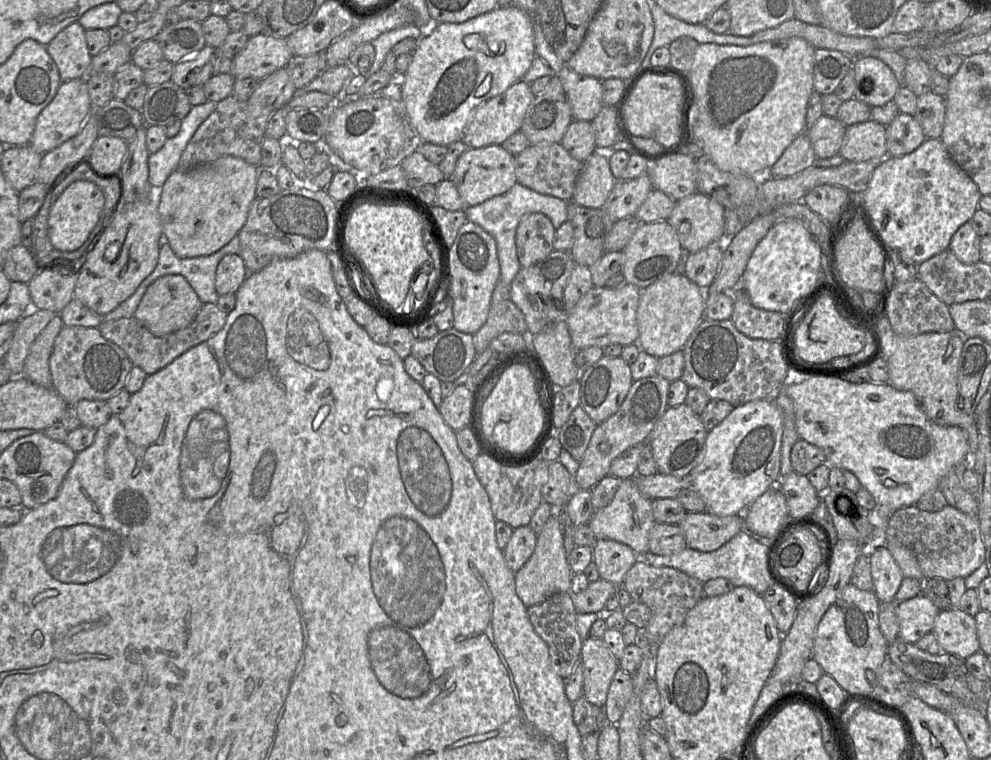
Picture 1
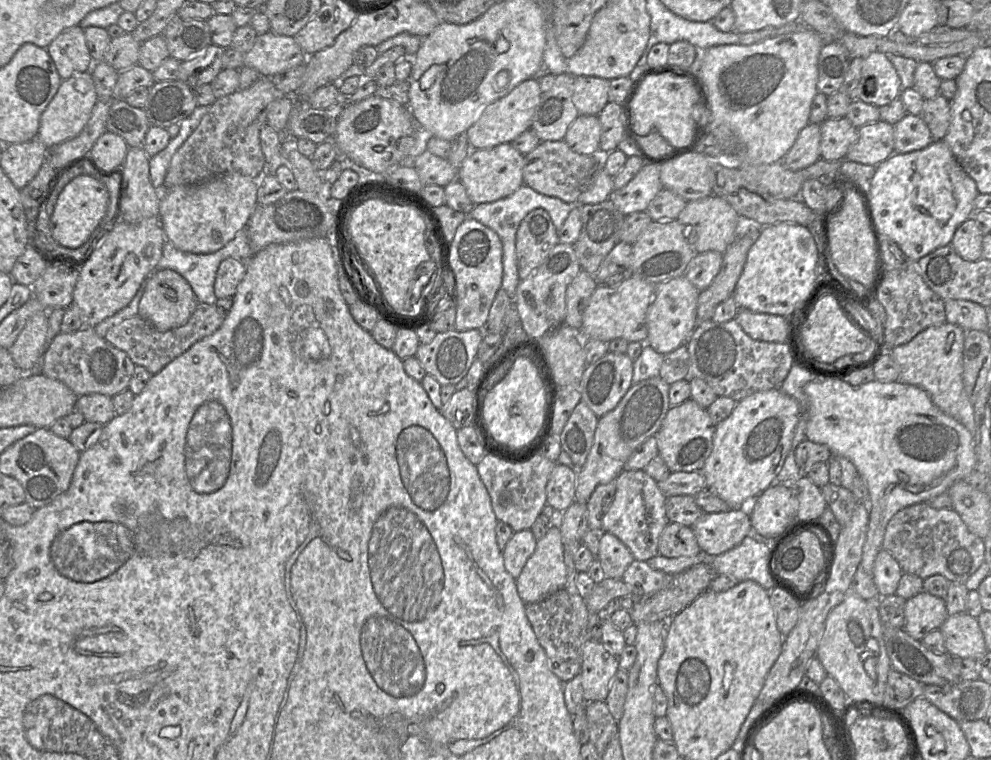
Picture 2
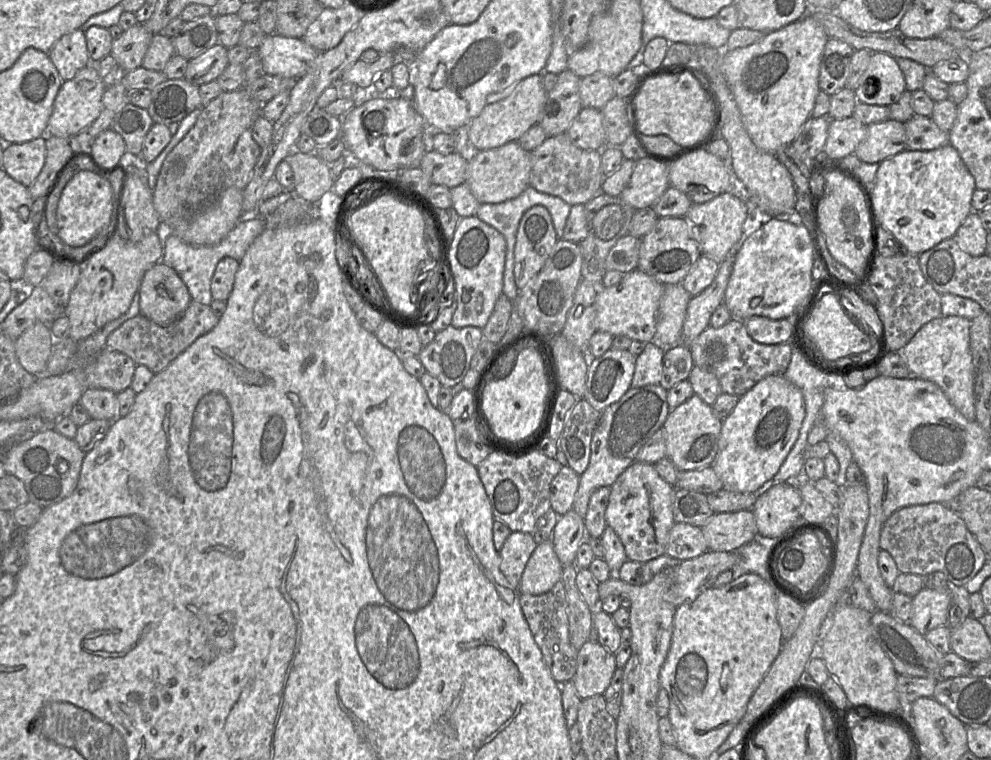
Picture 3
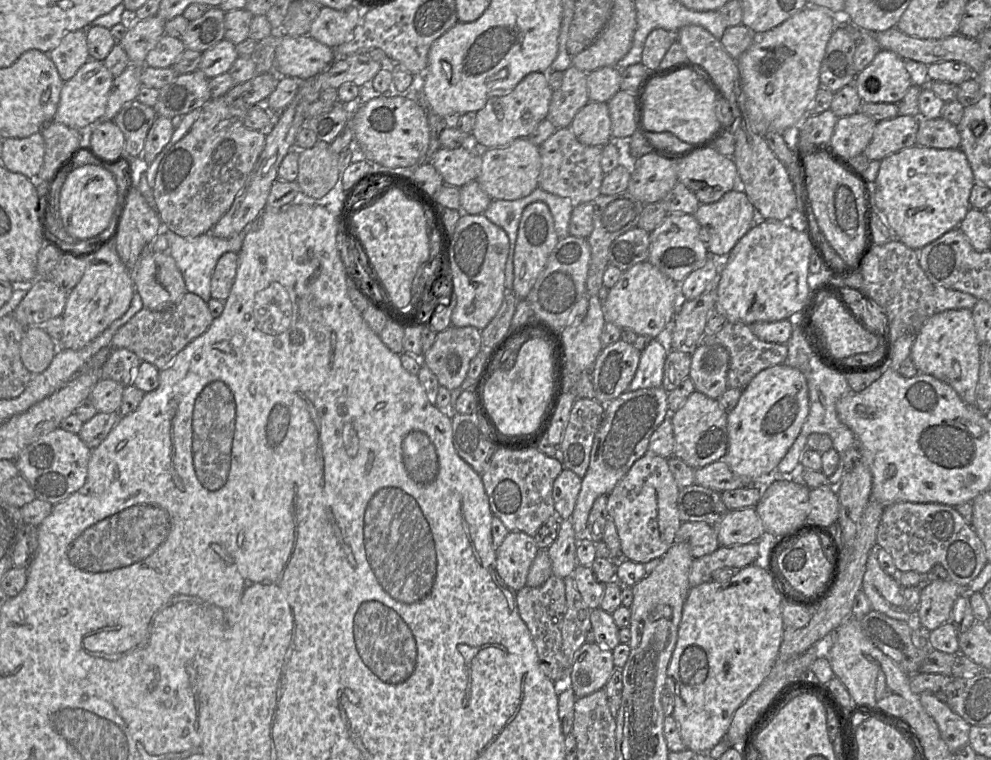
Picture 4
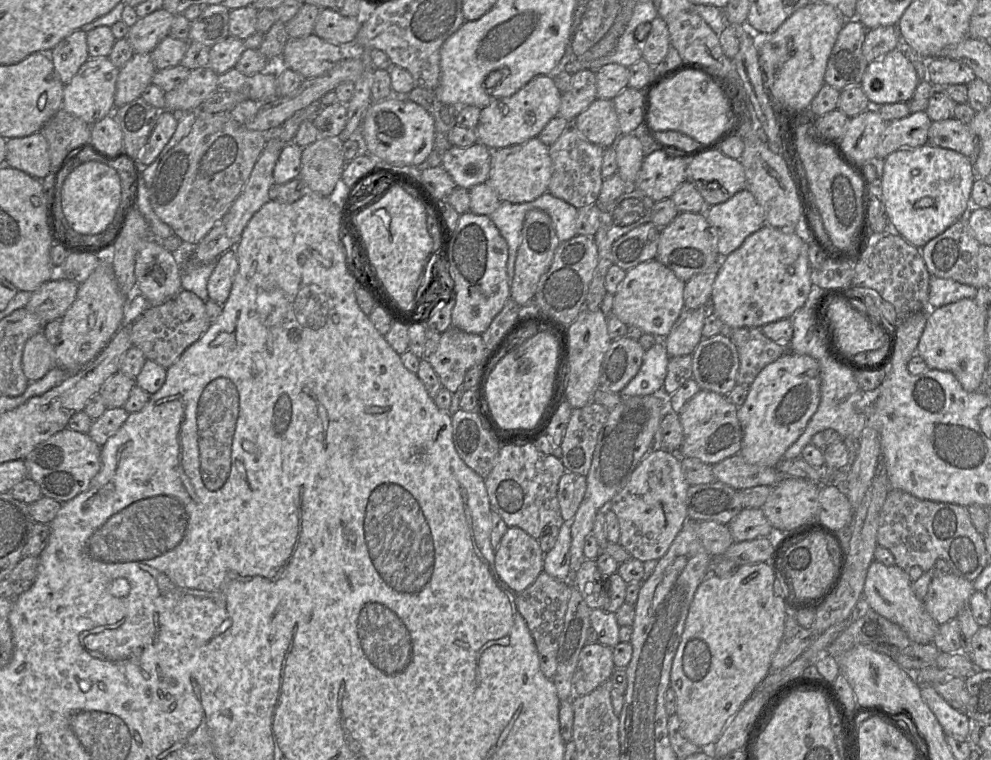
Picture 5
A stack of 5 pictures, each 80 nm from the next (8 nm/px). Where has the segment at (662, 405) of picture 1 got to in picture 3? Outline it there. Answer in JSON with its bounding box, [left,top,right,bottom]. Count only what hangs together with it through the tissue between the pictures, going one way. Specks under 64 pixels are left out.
[572,384,670,517]

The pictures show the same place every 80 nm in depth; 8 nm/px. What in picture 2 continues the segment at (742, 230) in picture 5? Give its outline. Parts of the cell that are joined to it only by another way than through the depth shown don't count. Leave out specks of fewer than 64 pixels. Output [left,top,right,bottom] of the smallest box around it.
[677,195,738,253]

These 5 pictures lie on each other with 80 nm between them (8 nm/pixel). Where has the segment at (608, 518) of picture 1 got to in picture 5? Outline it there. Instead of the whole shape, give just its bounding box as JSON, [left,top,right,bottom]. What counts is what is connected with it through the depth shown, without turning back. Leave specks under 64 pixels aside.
[608,448,689,562]

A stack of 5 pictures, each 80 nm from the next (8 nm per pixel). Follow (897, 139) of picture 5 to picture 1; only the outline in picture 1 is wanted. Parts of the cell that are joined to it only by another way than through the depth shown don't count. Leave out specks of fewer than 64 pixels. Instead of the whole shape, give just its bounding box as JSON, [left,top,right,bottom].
[839,119,887,162]

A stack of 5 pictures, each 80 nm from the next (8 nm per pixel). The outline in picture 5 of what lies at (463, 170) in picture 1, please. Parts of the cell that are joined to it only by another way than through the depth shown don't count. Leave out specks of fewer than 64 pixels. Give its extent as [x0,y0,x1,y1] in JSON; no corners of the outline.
[485,137,552,203]

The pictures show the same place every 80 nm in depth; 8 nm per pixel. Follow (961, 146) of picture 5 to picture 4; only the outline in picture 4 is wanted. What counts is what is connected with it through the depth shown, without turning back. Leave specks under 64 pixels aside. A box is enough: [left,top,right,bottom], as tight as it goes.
[916,117,961,149]

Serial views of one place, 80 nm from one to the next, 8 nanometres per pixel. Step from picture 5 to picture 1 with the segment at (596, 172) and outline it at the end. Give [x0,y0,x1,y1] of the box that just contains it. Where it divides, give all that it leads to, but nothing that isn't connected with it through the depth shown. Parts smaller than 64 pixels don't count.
[515,143,583,201]

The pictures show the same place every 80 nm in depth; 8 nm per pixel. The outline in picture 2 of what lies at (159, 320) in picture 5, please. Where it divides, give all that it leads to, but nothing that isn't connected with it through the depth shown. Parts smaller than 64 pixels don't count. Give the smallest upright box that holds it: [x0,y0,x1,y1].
[104,303,225,375]

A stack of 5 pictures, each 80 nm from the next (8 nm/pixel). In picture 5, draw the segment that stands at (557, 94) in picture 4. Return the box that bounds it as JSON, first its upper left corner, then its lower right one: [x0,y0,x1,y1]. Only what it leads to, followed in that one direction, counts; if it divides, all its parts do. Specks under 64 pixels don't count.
[557,70,597,124]

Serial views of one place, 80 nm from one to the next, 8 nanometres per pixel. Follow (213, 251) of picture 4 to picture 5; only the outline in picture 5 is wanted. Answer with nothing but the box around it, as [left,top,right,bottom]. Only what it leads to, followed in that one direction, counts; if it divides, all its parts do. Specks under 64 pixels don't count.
[176,245,216,303]

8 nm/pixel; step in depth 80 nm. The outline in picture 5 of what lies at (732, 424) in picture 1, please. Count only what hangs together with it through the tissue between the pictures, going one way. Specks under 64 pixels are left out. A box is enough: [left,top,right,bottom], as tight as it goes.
[737,352,821,467]

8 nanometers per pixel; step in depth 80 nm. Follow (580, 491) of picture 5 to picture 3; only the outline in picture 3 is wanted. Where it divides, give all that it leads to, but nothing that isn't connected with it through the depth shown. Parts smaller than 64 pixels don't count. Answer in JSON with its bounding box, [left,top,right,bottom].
[550,466,579,515]

